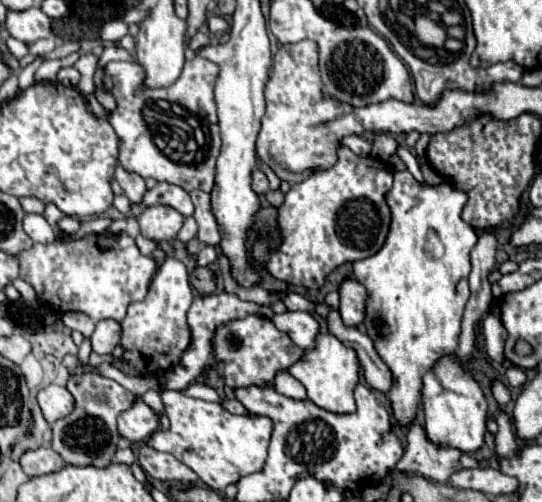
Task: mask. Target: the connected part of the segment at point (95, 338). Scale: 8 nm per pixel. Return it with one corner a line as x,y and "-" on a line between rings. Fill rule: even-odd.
113,319
99,321
93,335
91,335
93,351
99,355
111,353
119,345
119,341
121,341
121,325

